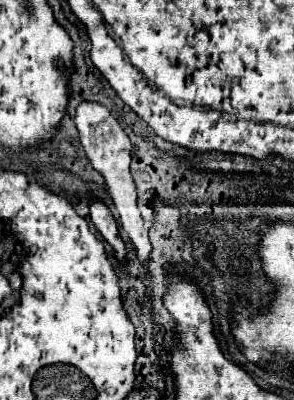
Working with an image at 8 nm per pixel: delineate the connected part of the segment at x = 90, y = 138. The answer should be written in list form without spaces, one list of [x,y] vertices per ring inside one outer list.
[[[83,100],[77,106],[75,126],[79,130],[79,140],[81,140],[83,148],[85,148],[87,158],[91,160],[93,168],[103,174],[103,178],[105,178],[105,182],[109,186],[107,190],[109,190],[109,194],[113,198],[113,204],[115,204],[115,210],[119,214],[123,230],[129,234],[131,242],[135,244],[137,256],[141,260],[147,260],[149,252],[151,252],[151,244],[149,244],[145,222],[143,222],[143,218],[139,214],[139,208],[137,208],[135,182],[133,182],[133,178],[129,174],[129,164],[131,164],[131,142],[129,142],[129,136],[125,134],[125,130],[119,126],[115,116],[103,104],[91,102],[91,100]]]

